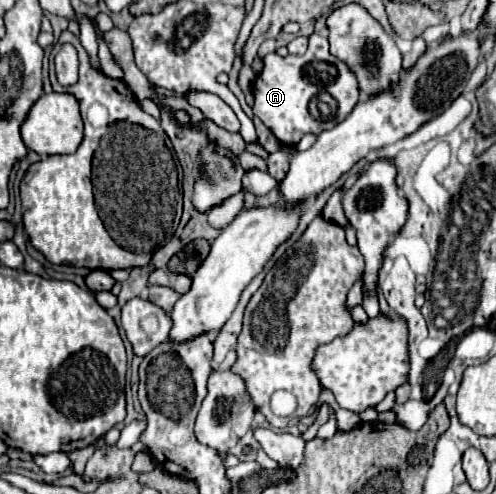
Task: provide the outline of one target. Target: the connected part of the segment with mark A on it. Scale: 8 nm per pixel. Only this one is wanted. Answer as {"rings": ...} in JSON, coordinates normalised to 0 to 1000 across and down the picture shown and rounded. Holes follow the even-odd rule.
{"rings":[[[639,69],[623,73],[623,101],[615,113],[583,109],[571,117],[550,105],[530,117],[530,130],[534,134],[530,134],[526,150],[518,154],[514,178],[510,178],[510,194],[514,194],[510,231],[522,235],[530,243],[530,251],[538,259],[546,259],[546,267],[558,275],[558,283],[579,296],[599,291],[619,267],[643,271],[659,259],[671,259],[720,211],[724,182],[716,170],[716,154],[708,154],[708,146],[700,146],[700,134],[692,126],[675,121],[675,113],[663,109],[663,85],[651,73],[639,73]],[[651,182],[659,182],[683,211],[683,223],[679,223],[671,247],[643,247],[643,243],[627,239],[623,223],[619,223],[623,202]]]}

